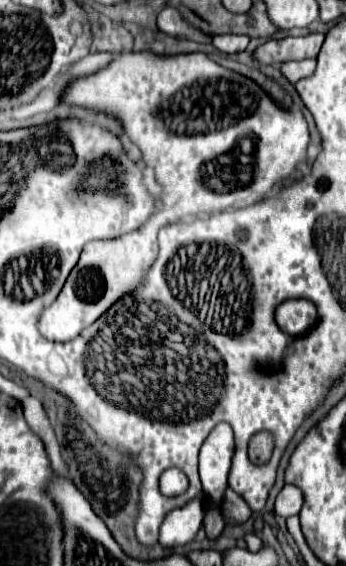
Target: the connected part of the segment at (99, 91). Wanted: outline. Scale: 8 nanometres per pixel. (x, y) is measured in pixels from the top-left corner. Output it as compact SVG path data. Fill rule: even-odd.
M122 52L104 70L72 82L66 88L62 100L68 104L100 108L118 114L124 124L126 136L140 146L144 154L144 162L148 166L154 166L156 180L164 188L164 194L160 196L162 206L146 222L146 226L164 226L182 220L182 216L194 216L198 212L208 212L208 214L218 210L222 212L234 206L234 202L246 200L252 194L268 196L268 192L280 180L286 180L290 178L290 174L296 172L298 162L306 162L306 150L310 144L308 122L302 116L302 112L282 108L252 78L216 64L212 58L208 58L202 52L164 56L164 58L154 56L152 52L138 52L138 54ZM242 138L252 138L254 144L254 170L250 184L234 192L210 190L204 180L204 166L216 160L218 156L224 156L230 150L234 150Z

